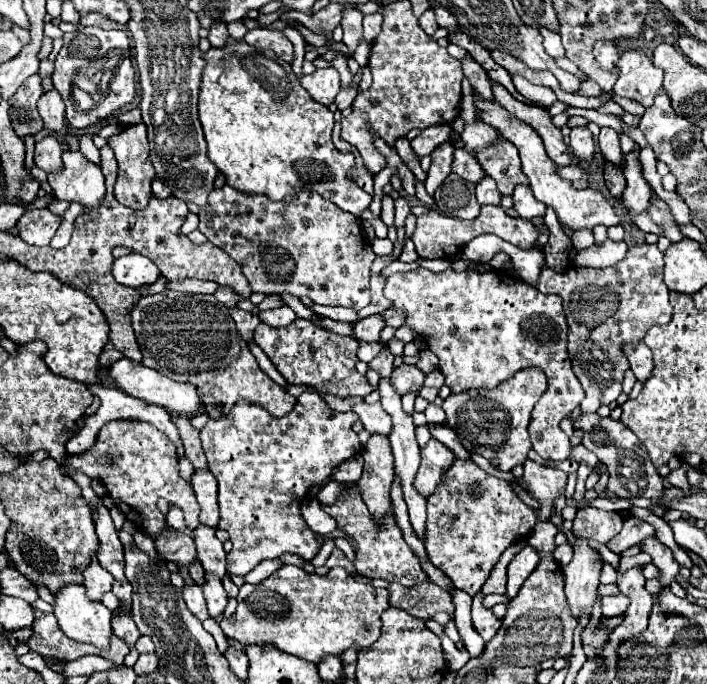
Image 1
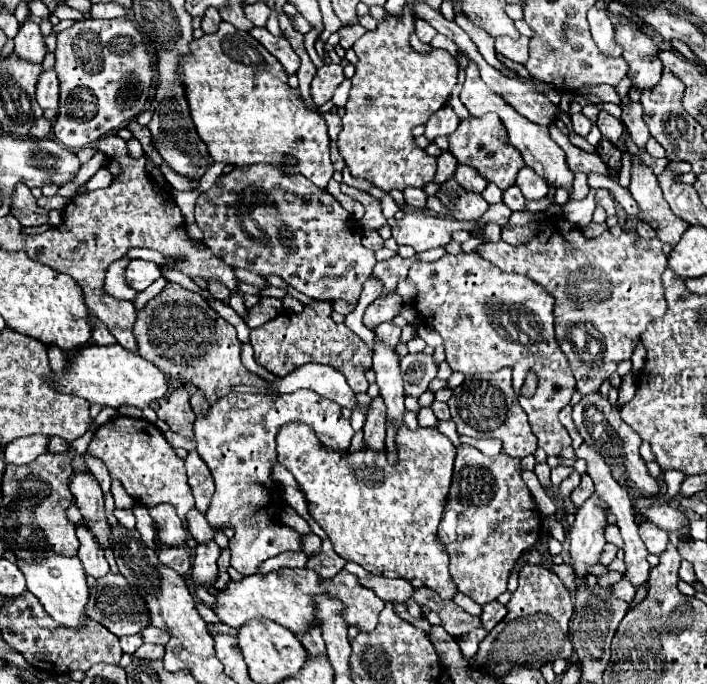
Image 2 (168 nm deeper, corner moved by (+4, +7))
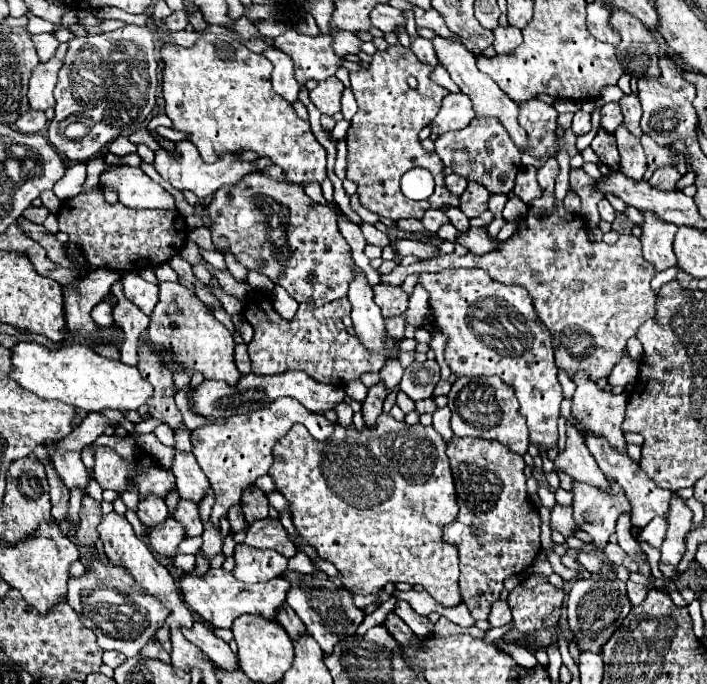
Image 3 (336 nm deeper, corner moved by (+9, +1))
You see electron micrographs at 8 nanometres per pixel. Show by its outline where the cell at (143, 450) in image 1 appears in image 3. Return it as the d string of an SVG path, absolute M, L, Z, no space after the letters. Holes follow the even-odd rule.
M96 447L94 451L94 479L100 483L102 489L112 489L118 493L124 493L128 487L136 487L140 499L148 497L148 495L158 495L162 499L166 499L166 495L176 489L176 481L174 481L174 473L170 469L164 469L158 465L158 461L148 455L146 451L140 449L140 453L134 459L124 459L120 457L112 447Z

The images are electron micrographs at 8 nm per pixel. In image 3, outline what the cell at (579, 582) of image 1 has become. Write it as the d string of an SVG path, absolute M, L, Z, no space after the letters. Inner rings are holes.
M574 483L574 521L592 537L592 549L604 549L620 513L630 513L630 503L624 491L612 483L612 493L600 491L586 483Z

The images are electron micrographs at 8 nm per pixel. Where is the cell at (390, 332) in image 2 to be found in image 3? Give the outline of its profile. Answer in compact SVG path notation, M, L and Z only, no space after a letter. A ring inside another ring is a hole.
M398 315L394 319L386 319L386 331L394 339L402 339L404 337L404 325L406 323L404 323L404 317L402 315Z

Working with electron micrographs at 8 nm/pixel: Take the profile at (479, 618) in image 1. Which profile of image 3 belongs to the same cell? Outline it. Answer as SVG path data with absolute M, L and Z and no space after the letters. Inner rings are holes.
M496 601L496 603L492 605L490 617L488 617L490 627L504 627L504 625L510 623L510 619L512 619L512 615L510 615L508 603L506 603L506 601Z

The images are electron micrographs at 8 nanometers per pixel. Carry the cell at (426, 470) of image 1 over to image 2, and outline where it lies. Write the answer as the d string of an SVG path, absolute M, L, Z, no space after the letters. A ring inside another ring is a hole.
M295 421L287 423L277 433L277 461L297 479L307 497L311 517L327 533L339 557L359 563L365 571L397 571L407 581L421 579L425 587L437 591L443 599L453 599L457 595L457 585L449 575L449 553L437 539L437 525L451 487L455 447L437 427L419 427L411 431L405 425L397 431L395 445L399 459L395 465L389 465L387 451L375 453L367 447L361 447L355 453L333 451L321 445L309 425Z

